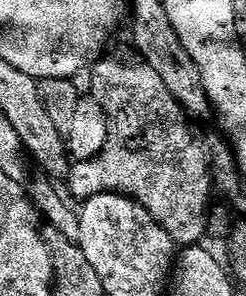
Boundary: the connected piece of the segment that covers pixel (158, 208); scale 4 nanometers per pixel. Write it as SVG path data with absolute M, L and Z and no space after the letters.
M131 47L114 49L100 56L89 69L90 96L101 103L107 120L105 147L88 161L75 161L70 166L65 178L66 192L71 192L79 201L99 197L102 193L120 193L123 197L132 197L143 208L140 210L152 217L171 236L176 246L198 245L207 233L207 208L213 198L208 146L203 146L202 139L195 134L196 126L192 118L187 116L177 99L173 99L169 87L165 87L165 82L157 76L153 67L149 67L149 63L145 63L143 56Z

